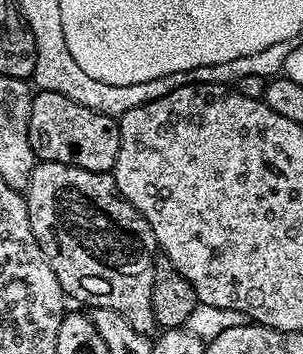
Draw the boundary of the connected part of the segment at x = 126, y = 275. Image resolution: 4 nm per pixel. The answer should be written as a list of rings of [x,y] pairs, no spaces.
[[[35,162],[30,184],[25,192],[30,228],[52,265],[52,273],[67,296],[87,308],[103,307],[120,313],[141,335],[149,336],[156,324],[152,313],[154,257],[159,250],[148,221],[122,196],[113,174],[69,167],[63,163]]]

